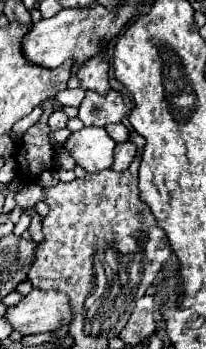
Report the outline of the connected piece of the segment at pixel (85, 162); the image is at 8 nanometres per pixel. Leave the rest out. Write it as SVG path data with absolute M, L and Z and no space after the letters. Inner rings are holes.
M84 127L66 139L64 149L82 169L96 173L112 165L114 145L114 139L106 133L104 127Z

